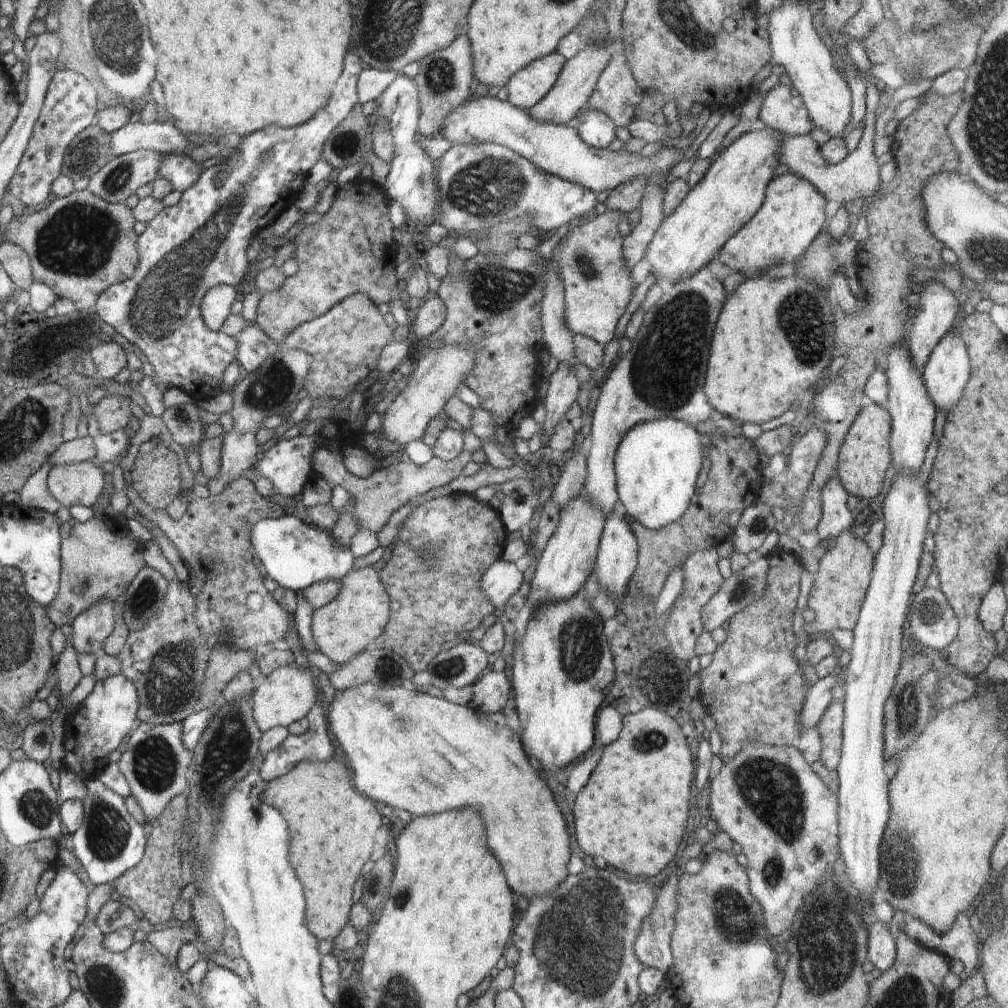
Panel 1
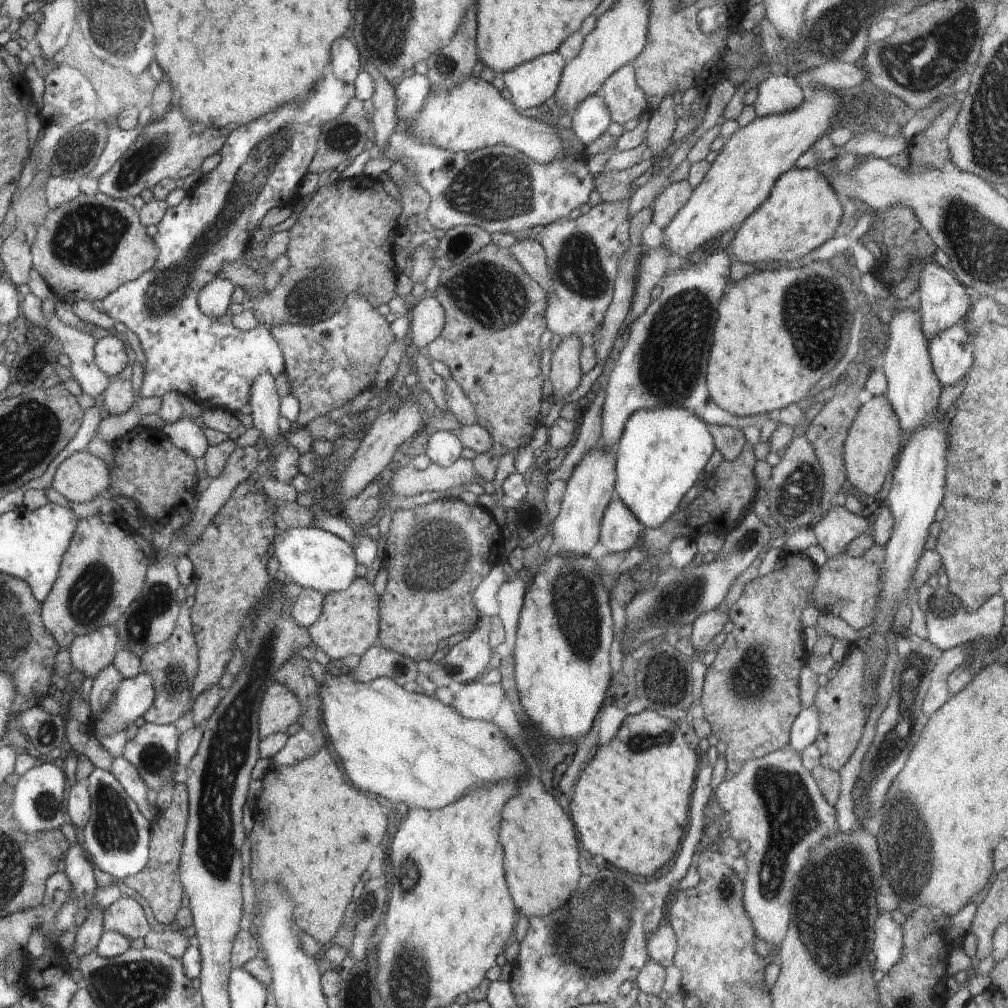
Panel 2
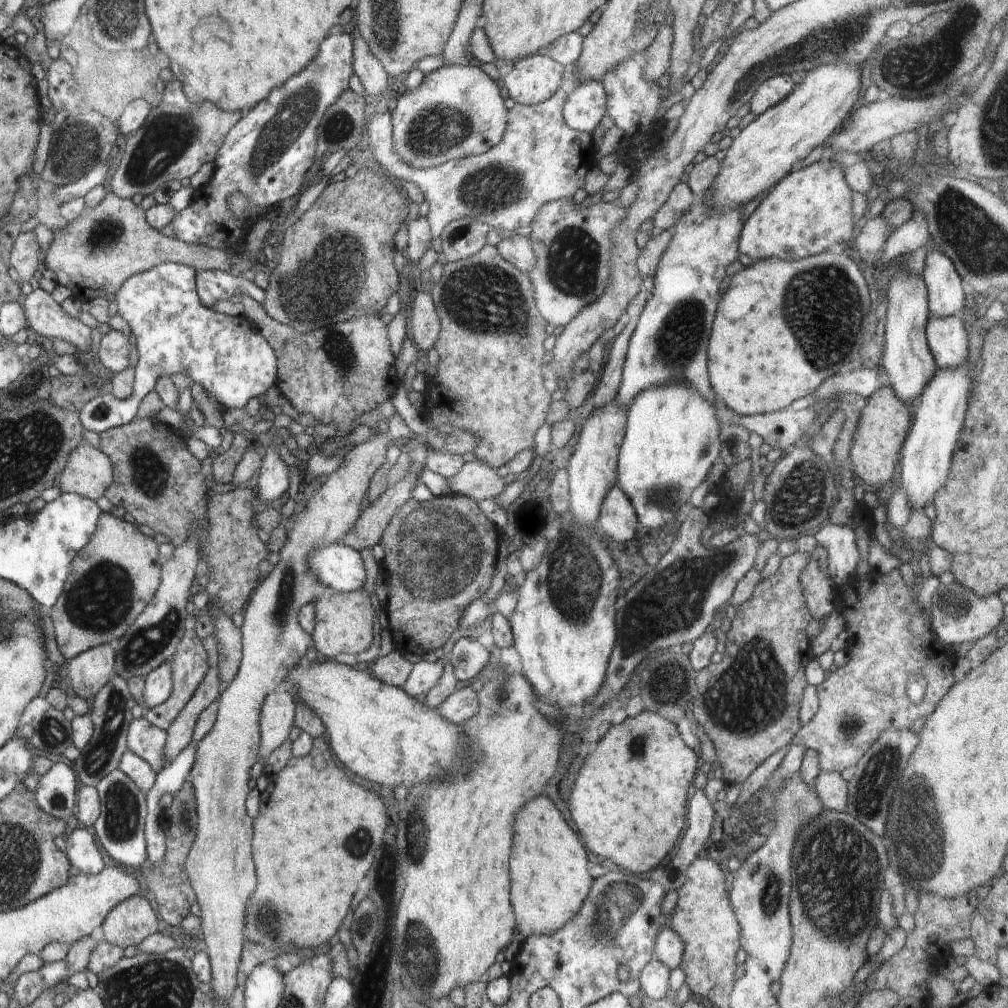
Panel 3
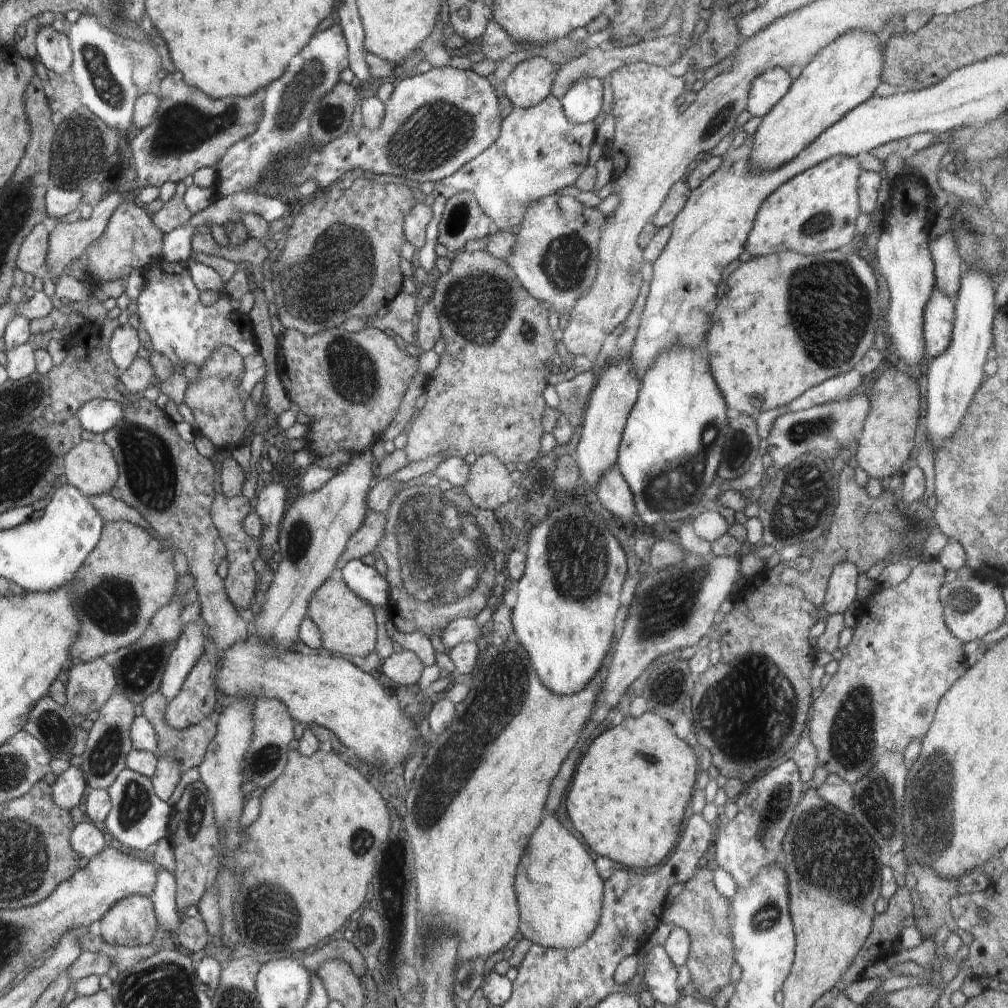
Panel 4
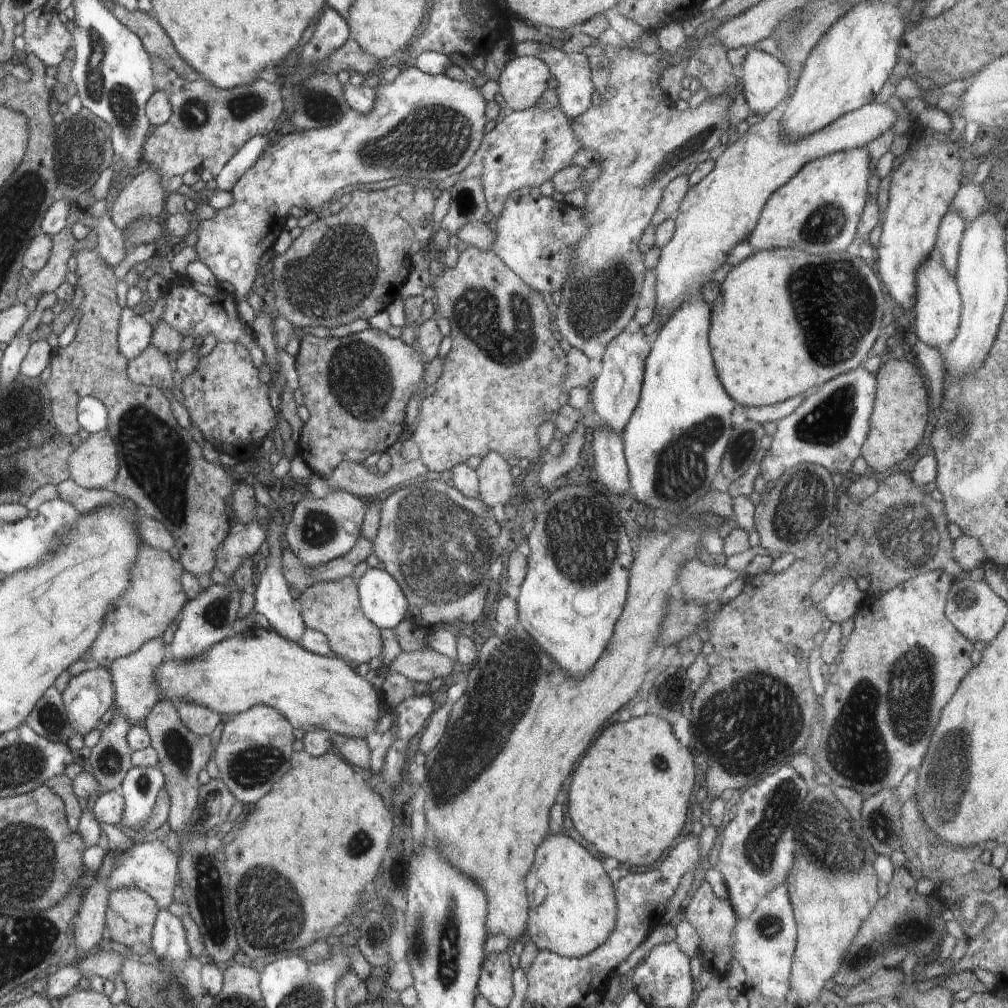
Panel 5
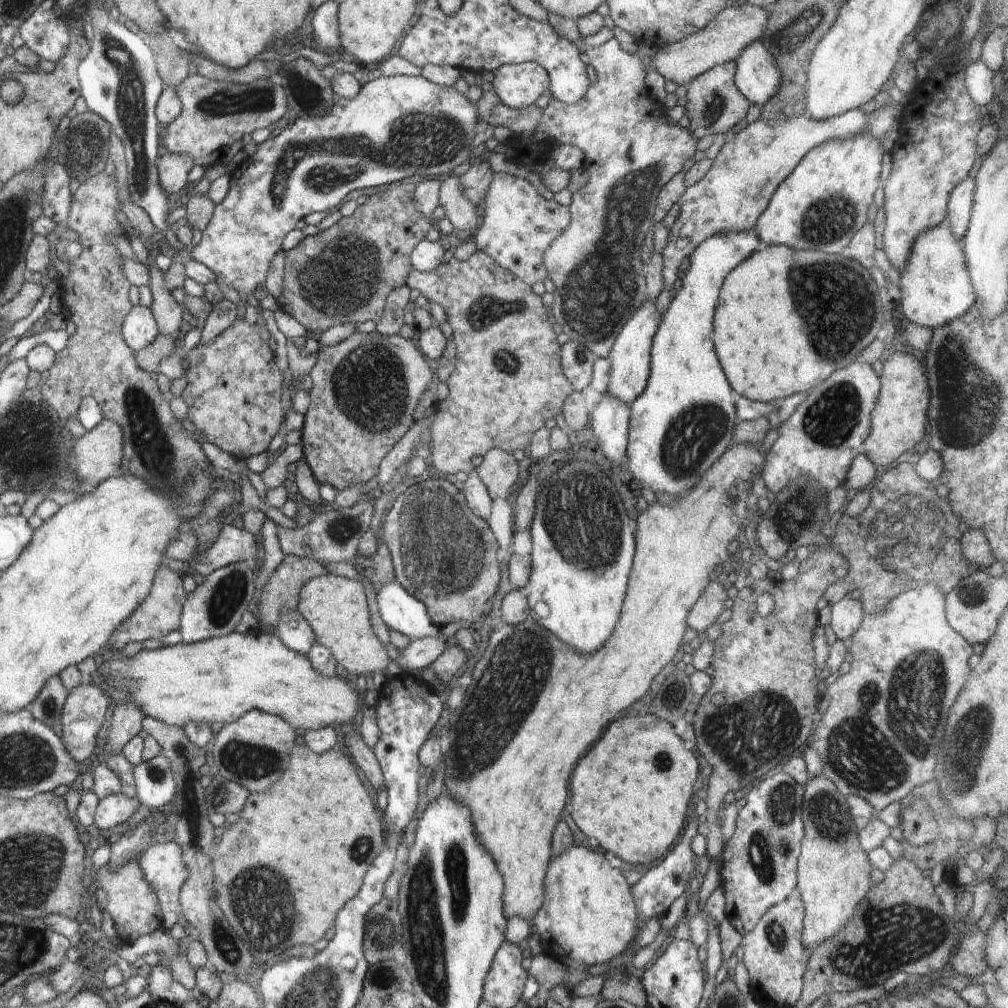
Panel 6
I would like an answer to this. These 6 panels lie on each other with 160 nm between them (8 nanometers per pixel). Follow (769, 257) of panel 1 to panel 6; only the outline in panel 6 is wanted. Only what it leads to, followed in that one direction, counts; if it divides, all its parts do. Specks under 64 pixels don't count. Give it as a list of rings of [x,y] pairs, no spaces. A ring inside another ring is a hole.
[[[868,131],[848,140],[828,140],[812,148],[776,188],[756,222],[756,234],[766,246],[840,252],[864,226],[880,182],[882,145]]]

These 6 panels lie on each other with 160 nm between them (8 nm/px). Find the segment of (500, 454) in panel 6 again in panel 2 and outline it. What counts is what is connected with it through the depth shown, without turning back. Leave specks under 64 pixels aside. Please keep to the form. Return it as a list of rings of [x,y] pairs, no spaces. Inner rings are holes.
[[[463,457],[448,468],[431,462],[428,468],[418,470],[408,464],[405,467],[399,466],[394,469],[390,481],[390,492],[396,494],[397,497],[433,490],[444,492],[448,488],[472,484],[478,480],[478,476],[473,460]]]

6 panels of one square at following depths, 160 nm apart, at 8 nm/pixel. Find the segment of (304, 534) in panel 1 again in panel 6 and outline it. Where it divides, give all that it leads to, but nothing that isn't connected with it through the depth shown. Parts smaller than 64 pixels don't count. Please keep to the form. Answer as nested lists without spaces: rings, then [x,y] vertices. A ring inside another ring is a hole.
[[[386,582],[375,592],[380,617],[388,629],[394,629],[417,640],[440,635],[440,628],[432,624],[426,606],[408,594],[398,582]]]

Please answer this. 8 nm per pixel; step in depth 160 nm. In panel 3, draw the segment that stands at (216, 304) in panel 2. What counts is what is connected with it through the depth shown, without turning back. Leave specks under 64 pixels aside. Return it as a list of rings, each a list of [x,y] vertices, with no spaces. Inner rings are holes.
[[[208,269],[197,271],[195,285],[198,295],[206,306],[212,306],[222,300],[229,300],[232,295],[249,294],[260,305],[265,299],[265,290],[252,281],[249,275],[232,275],[226,271]]]

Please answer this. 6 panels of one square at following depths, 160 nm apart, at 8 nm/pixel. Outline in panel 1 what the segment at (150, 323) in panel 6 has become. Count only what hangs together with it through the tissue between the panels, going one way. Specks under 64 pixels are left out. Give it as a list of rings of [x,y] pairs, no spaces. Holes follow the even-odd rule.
[[[114,341],[99,342],[92,347],[91,357],[96,366],[95,378],[104,380],[114,380],[114,376],[126,366],[126,354],[120,345]]]

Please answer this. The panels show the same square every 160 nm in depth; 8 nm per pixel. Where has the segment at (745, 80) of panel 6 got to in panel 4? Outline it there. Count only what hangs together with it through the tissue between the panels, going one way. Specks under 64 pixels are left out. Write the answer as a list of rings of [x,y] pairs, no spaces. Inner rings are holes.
[[[774,66],[764,74],[756,76],[747,96],[747,110],[751,117],[764,117],[774,108],[776,102],[788,93],[791,86],[789,72]]]

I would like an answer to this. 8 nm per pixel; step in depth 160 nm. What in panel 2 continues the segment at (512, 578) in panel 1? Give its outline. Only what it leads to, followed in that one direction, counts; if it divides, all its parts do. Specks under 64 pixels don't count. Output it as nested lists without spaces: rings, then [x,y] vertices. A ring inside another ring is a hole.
[[[500,565],[492,567],[492,570],[481,580],[473,594],[473,603],[480,611],[481,616],[496,616],[499,611],[497,592],[501,584],[506,580]]]

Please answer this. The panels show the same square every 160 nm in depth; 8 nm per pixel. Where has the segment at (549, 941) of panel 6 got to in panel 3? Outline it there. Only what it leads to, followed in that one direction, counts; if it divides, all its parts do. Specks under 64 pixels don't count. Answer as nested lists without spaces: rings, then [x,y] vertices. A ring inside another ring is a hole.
[[[534,798],[524,810],[520,810],[514,830],[514,844],[510,854],[510,902],[516,914],[516,924],[523,939],[531,934],[550,935],[562,930],[578,914],[582,900],[586,898],[592,878],[588,874],[586,850],[580,844],[576,832],[566,824],[558,808],[548,798]]]

